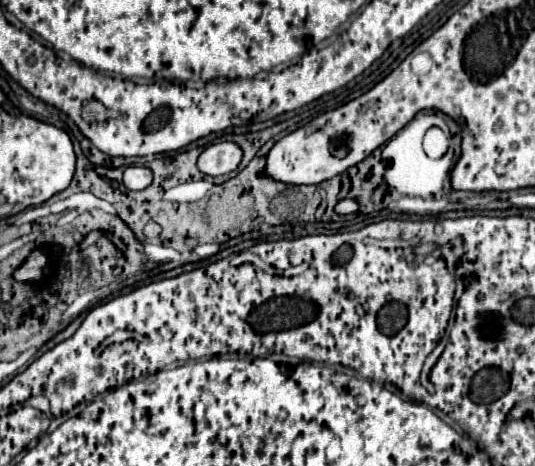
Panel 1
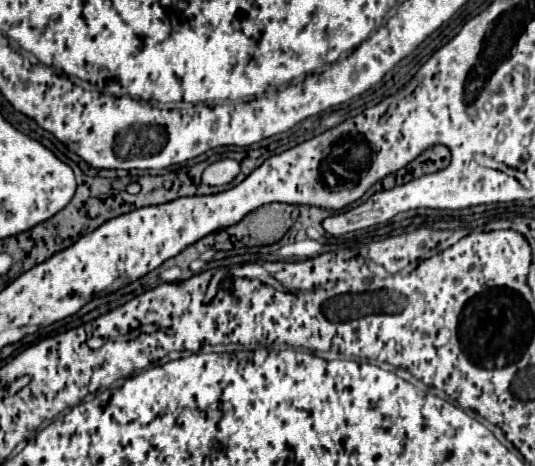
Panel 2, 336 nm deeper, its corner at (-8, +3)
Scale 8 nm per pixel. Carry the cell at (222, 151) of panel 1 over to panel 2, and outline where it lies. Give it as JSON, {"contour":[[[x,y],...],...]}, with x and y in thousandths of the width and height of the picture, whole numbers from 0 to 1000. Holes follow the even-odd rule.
{"contour":[[[419,339],[393,352],[381,365],[378,391],[389,399],[419,399],[419,395],[430,395],[445,378],[445,369],[449,369],[449,352],[434,339]]]}

